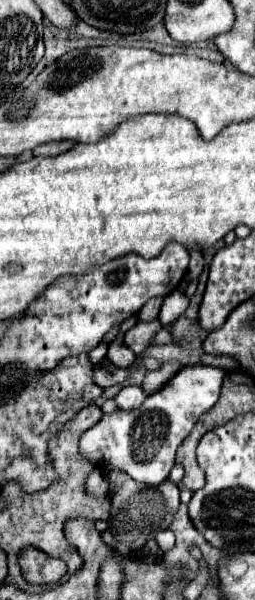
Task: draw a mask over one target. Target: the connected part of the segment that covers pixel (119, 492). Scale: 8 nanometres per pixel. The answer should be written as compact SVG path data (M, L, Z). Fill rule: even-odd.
M117 471L109 473L109 485L111 485L111 515L107 519L107 531L101 533L101 539L121 555L133 557L157 531L163 531L171 525L173 515L179 509L179 489L171 481L163 481L157 487L143 485L127 475L121 477L121 473Z

